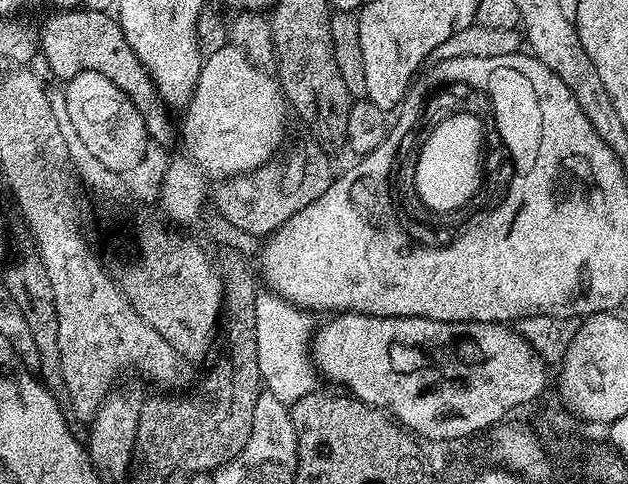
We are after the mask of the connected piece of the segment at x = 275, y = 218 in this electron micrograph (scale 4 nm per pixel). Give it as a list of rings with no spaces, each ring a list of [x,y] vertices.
[[[311,140],[305,142],[305,146],[294,147],[288,155],[285,153],[279,160],[267,162],[251,174],[236,174],[217,181],[210,194],[211,205],[242,232],[271,236],[294,212],[302,212],[306,204],[314,204],[334,180],[326,151]]]

